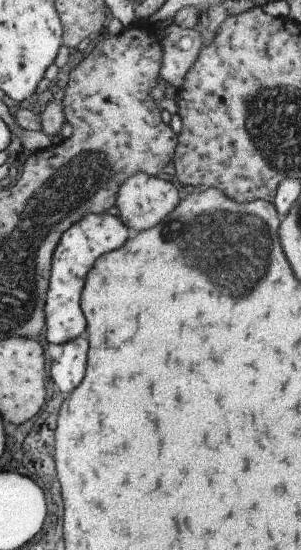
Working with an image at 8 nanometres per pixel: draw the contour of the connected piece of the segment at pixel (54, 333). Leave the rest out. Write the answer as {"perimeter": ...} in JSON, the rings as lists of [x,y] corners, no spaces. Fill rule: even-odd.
{"perimeter":[[[89,214],[64,231],[55,246],[50,260],[50,272],[44,305],[45,340],[51,344],[63,344],[77,338],[85,330],[85,320],[79,308],[79,292],[87,270],[97,256],[119,248],[127,240],[127,228],[119,218],[111,214]]]}

